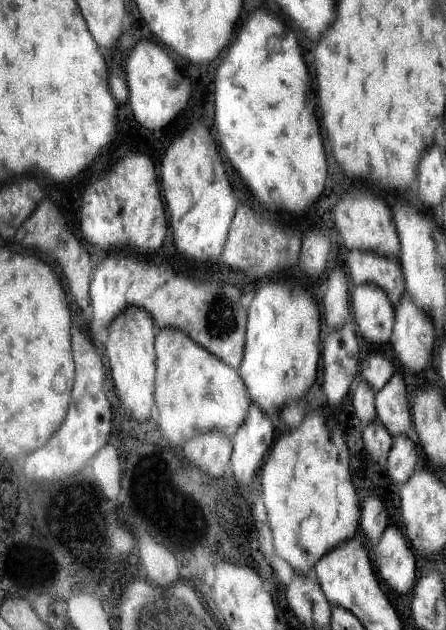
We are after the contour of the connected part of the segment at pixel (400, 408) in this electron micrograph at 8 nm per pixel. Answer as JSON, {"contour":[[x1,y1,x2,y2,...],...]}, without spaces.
{"contour":[[393,374,388,384,375,394,377,417,392,438,406,435,412,426,408,388,400,374]]}

